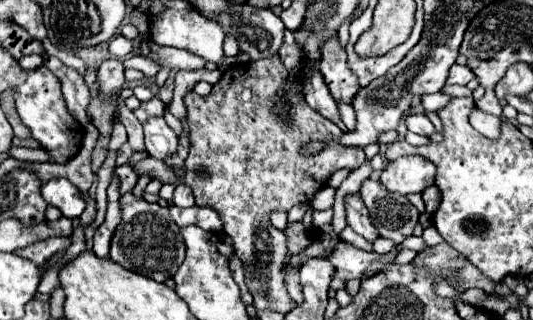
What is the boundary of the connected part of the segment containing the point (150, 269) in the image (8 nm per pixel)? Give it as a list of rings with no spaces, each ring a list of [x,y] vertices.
[[[125,194],[119,198],[119,204],[123,218],[111,238],[111,258],[123,268],[143,276],[151,276],[157,282],[173,278],[185,258],[185,244],[179,226],[169,216],[169,210],[159,204],[149,204],[147,200],[137,200],[133,198],[133,194]]]

